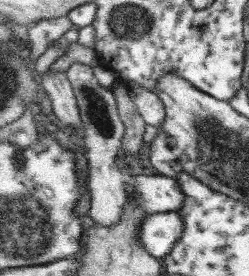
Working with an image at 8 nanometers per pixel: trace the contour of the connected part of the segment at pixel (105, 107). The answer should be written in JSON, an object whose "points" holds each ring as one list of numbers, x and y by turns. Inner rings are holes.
{"points":[[75,62,66,71,72,83,81,112,85,137,85,156,90,164,88,178,89,190,92,195,92,209,88,215,89,222,96,222,105,227,115,225,122,220,124,206,128,202,127,181,129,175,116,165,116,156,122,148,125,138,125,124,119,115,117,96,113,88,104,88,94,67,83,62]]}

